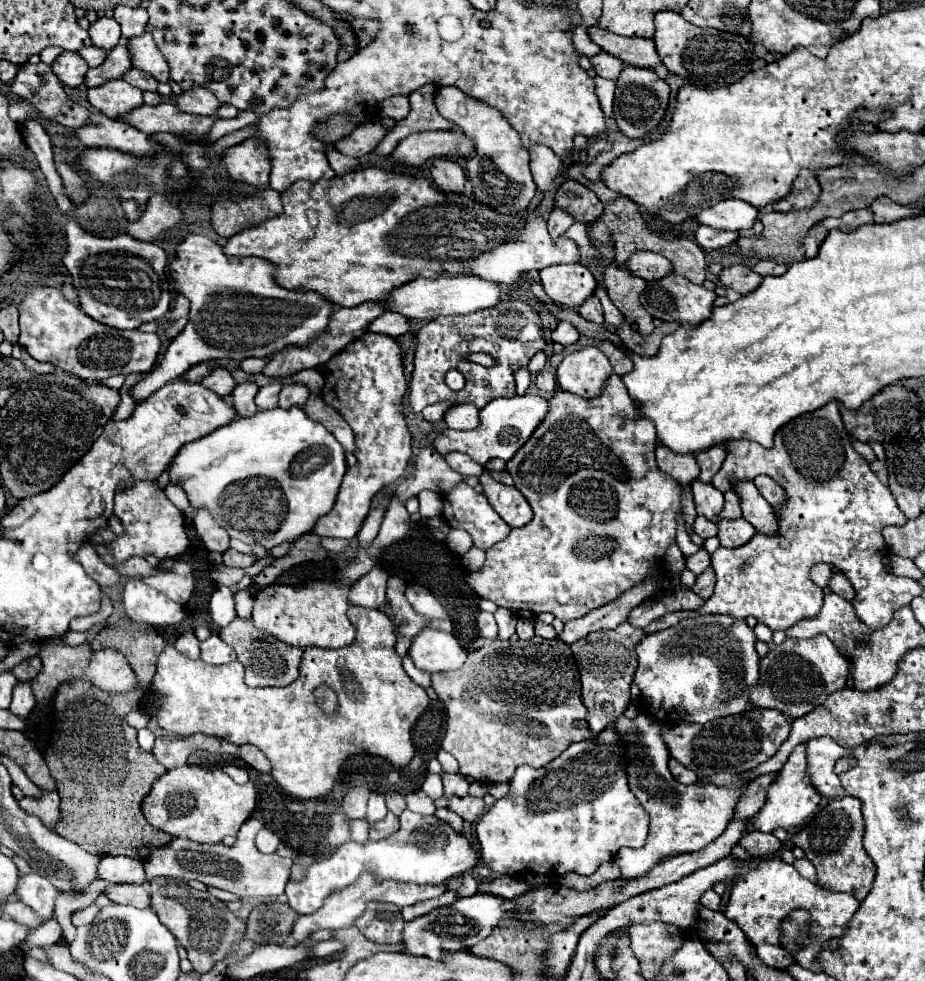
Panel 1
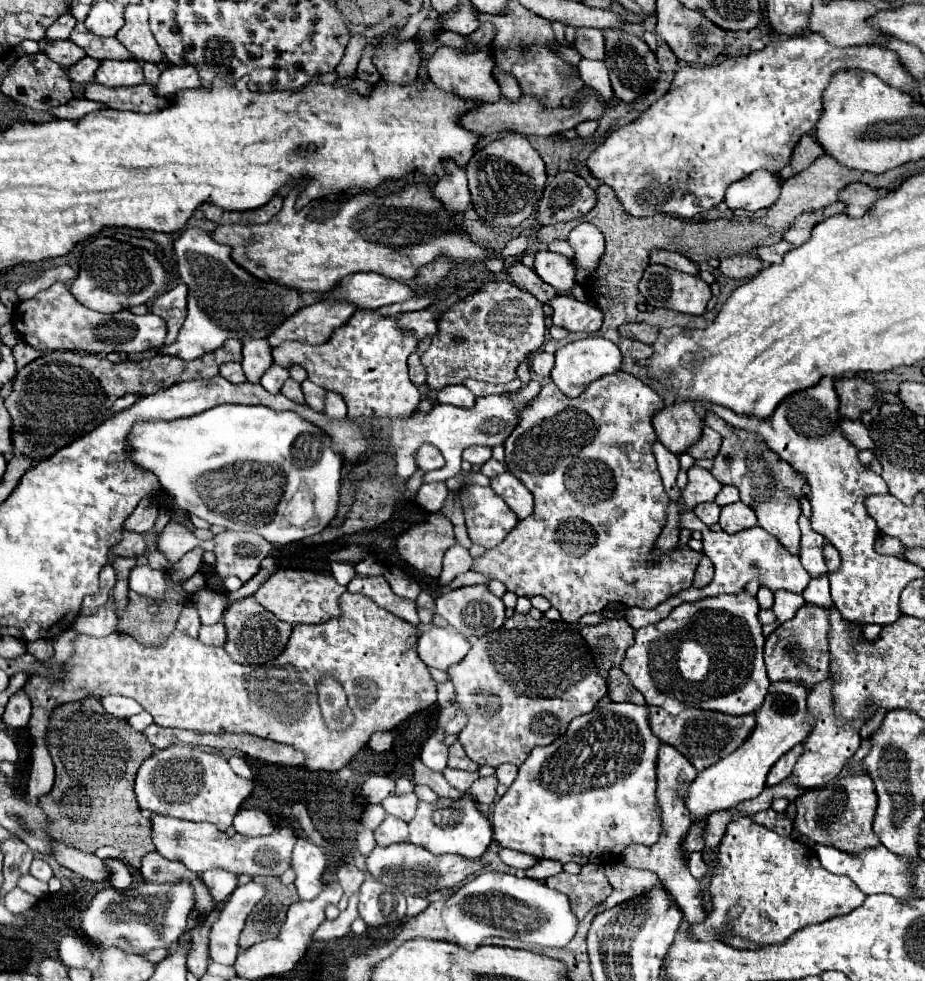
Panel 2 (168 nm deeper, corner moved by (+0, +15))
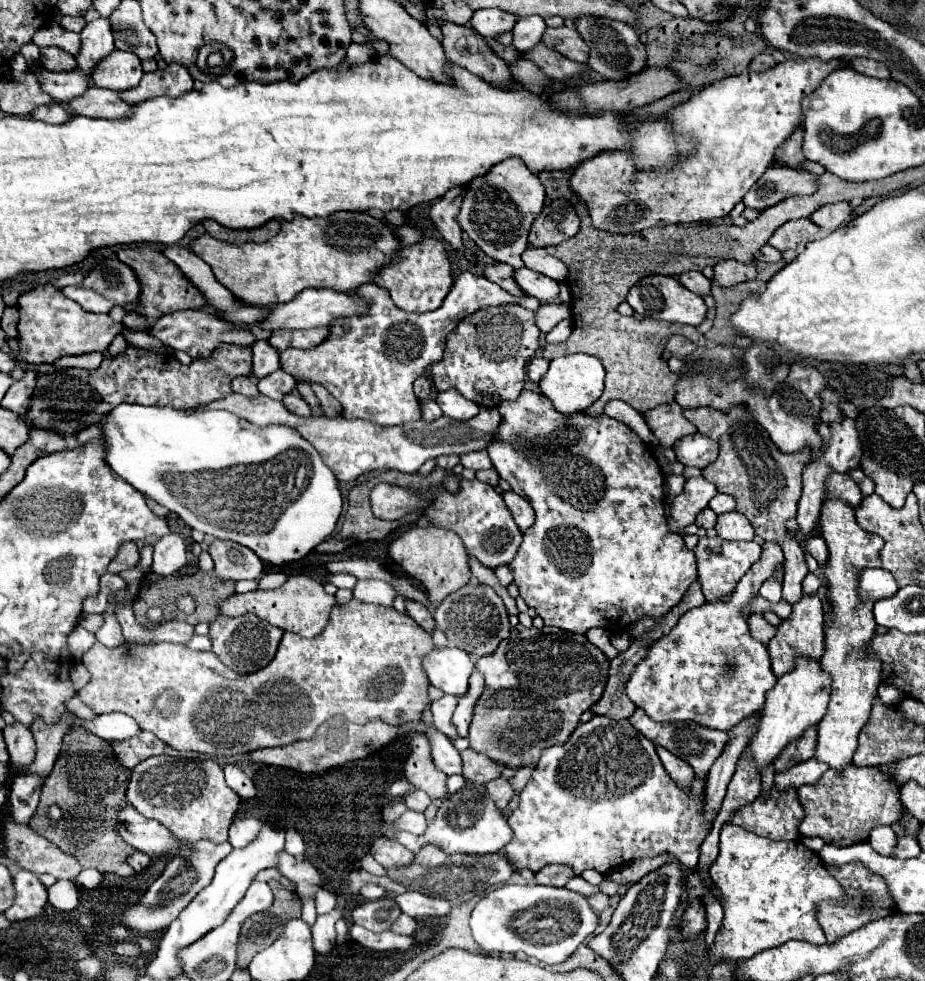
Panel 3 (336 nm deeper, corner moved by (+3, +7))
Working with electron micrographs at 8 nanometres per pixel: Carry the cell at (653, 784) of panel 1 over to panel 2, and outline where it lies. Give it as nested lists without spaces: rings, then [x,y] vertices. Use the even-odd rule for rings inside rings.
[[[798,682],[770,684],[766,700],[762,708],[758,708],[756,712],[758,724],[750,738],[742,744],[742,748],[716,762],[712,768],[704,768],[702,772],[698,772],[696,780],[690,782],[684,794],[684,804],[692,816],[692,822],[700,822],[718,810],[730,810],[742,804],[744,800],[752,800],[764,790],[766,774],[772,768],[772,764],[790,748],[800,744],[810,730],[806,696],[806,688]]]

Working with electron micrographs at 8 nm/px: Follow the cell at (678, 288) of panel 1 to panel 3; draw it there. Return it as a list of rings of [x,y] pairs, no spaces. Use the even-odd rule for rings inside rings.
[[[645,276],[641,278],[627,294],[627,304],[637,312],[647,318],[657,318],[657,320],[667,320],[667,322],[681,322],[689,326],[697,326],[705,320],[707,306],[701,296],[693,294],[687,290],[683,284],[679,284],[677,278],[671,276]]]

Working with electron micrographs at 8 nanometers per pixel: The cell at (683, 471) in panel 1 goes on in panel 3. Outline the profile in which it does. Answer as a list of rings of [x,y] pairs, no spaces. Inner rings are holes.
[[[677,402],[661,404],[659,408],[647,410],[645,420],[647,420],[651,432],[659,438],[659,442],[663,446],[673,446],[679,438],[697,432],[691,426],[691,422],[687,418],[683,418],[681,406]]]

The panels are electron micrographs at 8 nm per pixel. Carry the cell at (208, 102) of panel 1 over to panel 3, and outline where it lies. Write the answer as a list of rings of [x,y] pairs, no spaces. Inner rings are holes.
[[[167,64],[155,72],[145,72],[135,88],[129,88],[119,96],[123,96],[127,104],[139,104],[157,96],[183,96],[189,90],[193,90],[193,78],[189,76],[189,70],[181,64]]]

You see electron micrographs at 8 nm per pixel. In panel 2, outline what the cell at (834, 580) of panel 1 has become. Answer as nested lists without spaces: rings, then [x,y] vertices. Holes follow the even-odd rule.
[[[824,544],[824,560],[826,560],[828,572],[836,572],[842,564],[842,558],[840,558],[838,550],[832,544]]]

